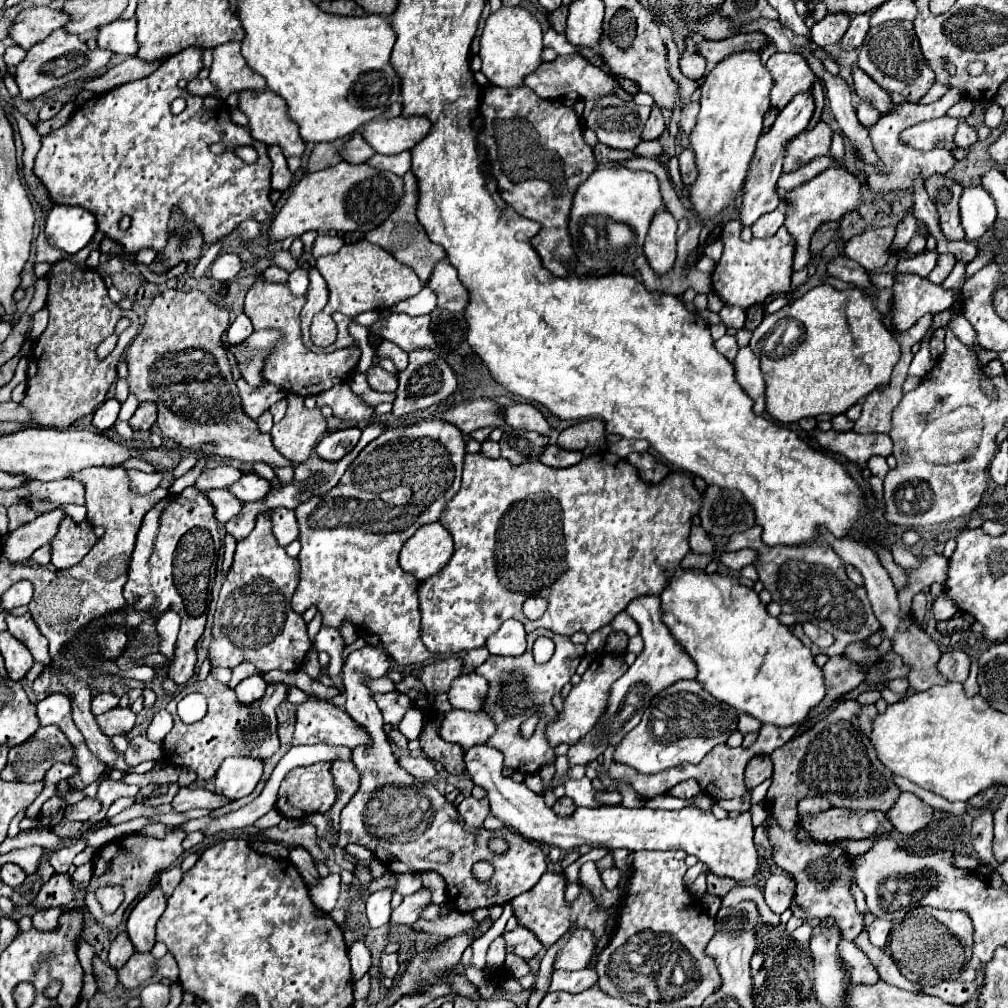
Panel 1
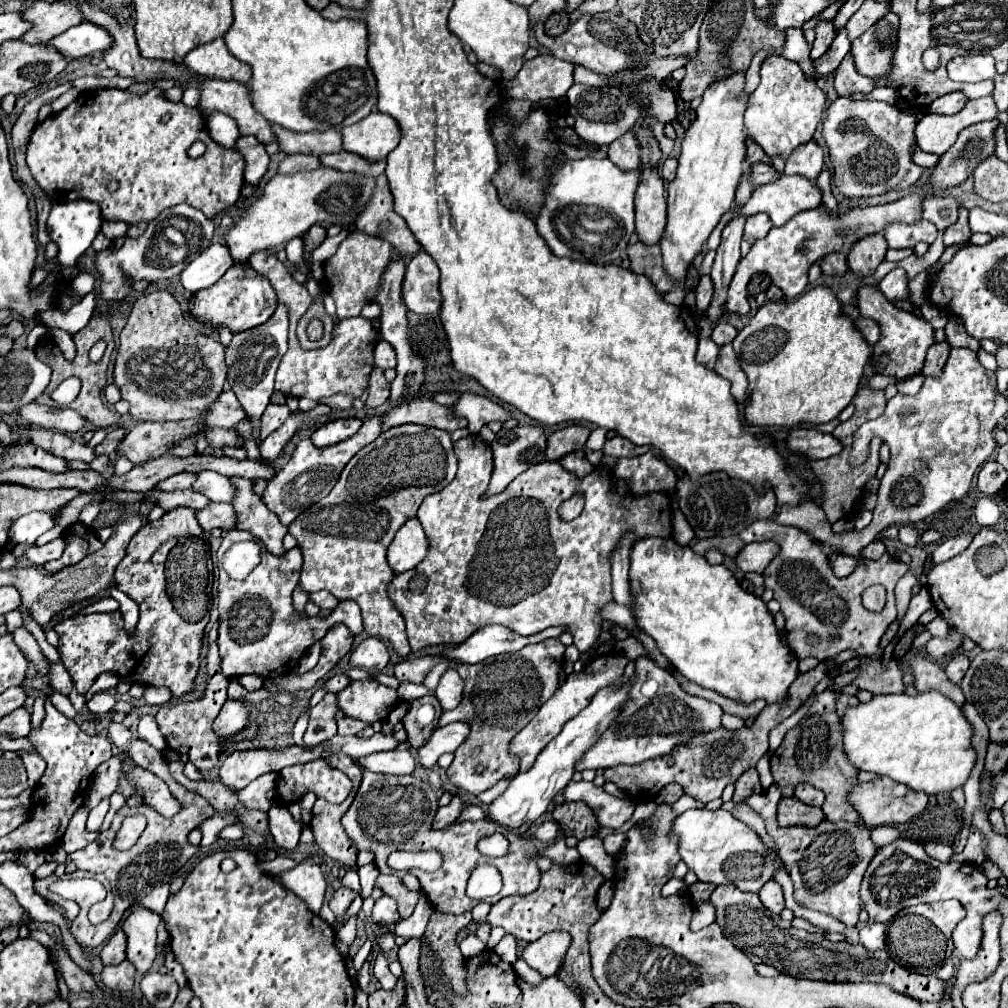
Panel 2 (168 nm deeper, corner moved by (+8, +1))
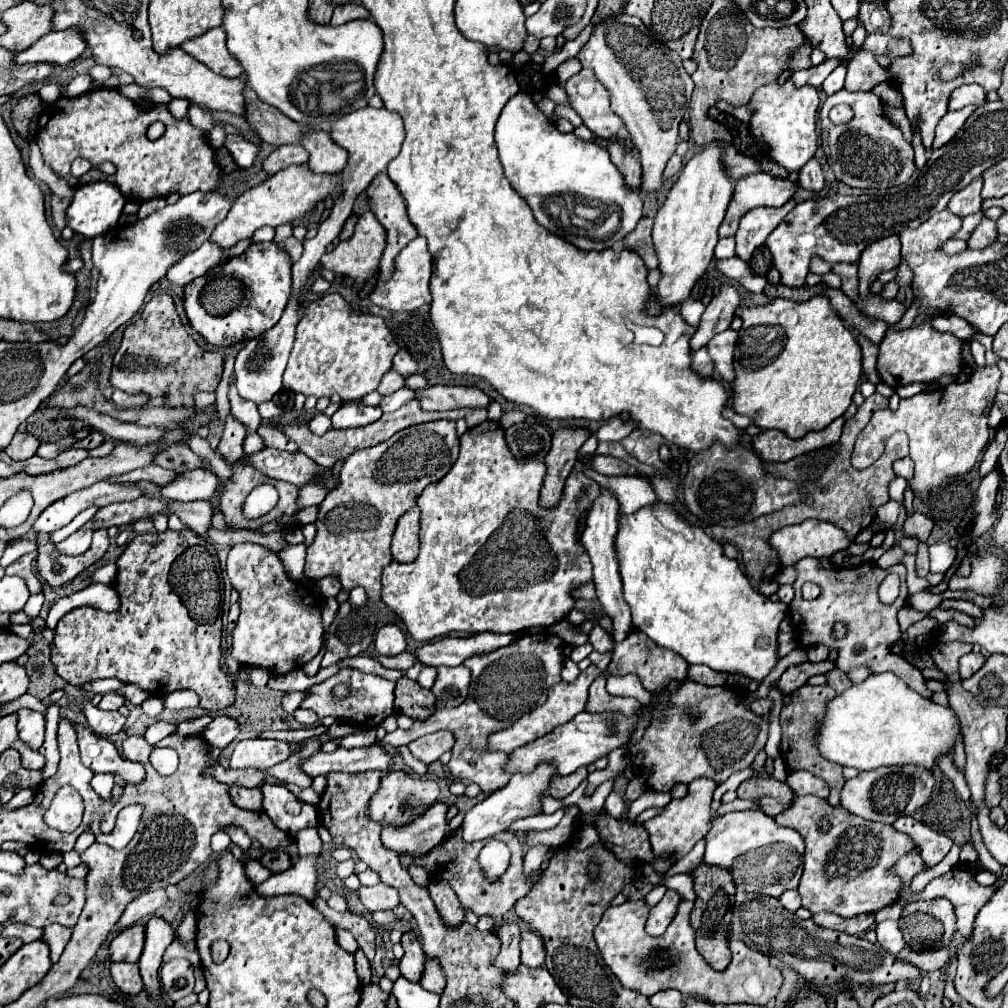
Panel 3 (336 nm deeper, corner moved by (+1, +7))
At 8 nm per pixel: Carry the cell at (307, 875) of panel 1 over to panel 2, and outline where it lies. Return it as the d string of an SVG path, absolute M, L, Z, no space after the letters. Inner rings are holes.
M272 803L270 811L268 811L268 819L270 819L270 833L276 841L276 845L286 851L292 851L298 845L302 823L296 823L292 819L288 807L278 805L278 803Z

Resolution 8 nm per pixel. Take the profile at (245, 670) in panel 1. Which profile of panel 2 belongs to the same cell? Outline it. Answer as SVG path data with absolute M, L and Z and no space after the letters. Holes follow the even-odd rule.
M240 675L238 683L248 691L256 691L256 689L264 687L264 679L260 679L258 675Z

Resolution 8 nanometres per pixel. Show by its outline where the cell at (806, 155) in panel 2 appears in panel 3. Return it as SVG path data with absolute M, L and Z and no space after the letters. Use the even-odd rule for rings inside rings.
M813 157L801 169L799 183L807 191L821 191L825 187L825 177L818 160Z

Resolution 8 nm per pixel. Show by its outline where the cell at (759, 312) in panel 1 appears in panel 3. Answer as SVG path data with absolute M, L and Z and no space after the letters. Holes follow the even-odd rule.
M761 245L759 249L755 249L753 257L749 259L749 267L755 275L767 275L769 267L771 267L771 253L765 245Z

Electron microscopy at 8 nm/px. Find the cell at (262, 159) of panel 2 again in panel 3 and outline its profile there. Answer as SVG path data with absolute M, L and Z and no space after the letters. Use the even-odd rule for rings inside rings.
M227 135L225 137L225 147L231 153L233 161L239 167L243 167L243 169L249 169L253 165L253 161L255 161L257 153L259 153L259 147L257 145L241 139L239 135Z

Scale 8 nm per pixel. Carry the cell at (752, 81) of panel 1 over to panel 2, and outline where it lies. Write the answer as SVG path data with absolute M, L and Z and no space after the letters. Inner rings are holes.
M744 71L710 83L696 109L694 123L684 133L678 173L668 185L668 223L660 241L664 269L674 279L686 277L686 269L702 249L702 243L718 225L720 217L732 209L734 191L746 167L744 107L748 107L748 93L744 93L744 85Z

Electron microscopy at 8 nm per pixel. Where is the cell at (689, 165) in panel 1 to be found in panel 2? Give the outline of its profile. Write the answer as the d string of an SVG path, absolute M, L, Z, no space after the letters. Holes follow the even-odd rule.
M668 157L662 165L662 179L664 181L672 181L676 177L676 165L678 165L678 159L674 157Z

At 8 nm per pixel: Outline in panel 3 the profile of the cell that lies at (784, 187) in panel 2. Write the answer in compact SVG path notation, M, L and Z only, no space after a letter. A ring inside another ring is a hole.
M763 171L751 173L751 177L741 177L735 181L735 197L727 207L723 225L719 227L719 237L729 237L739 227L739 219L753 207L781 207L787 203L797 185L789 179L775 179Z

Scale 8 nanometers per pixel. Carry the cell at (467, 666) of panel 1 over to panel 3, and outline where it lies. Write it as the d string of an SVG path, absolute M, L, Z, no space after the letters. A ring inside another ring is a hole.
M423 666L418 675L417 682L421 687L431 689L433 683L435 682L436 676L437 676L436 667Z

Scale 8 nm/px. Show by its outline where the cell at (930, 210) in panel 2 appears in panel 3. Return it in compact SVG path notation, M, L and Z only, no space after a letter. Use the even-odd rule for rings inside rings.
M977 177L965 189L955 193L953 199L949 201L949 211L959 217L967 217L971 213L981 211L981 195L979 195L981 187L983 187L983 177Z

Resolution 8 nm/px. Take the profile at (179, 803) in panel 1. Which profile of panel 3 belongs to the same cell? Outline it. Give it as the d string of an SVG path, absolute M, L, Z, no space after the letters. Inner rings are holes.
M75 723L75 731L81 749L81 761L93 773L117 773L127 783L139 783L145 777L143 765L119 757L115 743L111 743L109 739L95 735L93 731L79 723Z

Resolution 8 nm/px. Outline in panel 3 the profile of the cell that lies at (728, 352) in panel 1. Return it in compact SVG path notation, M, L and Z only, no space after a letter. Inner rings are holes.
M705 347L693 353L691 369L693 369L699 377L703 377L703 379L705 379L705 377L709 377L709 375L713 375L713 363L711 363L711 359L709 359L709 355L707 355L707 349L705 349Z

